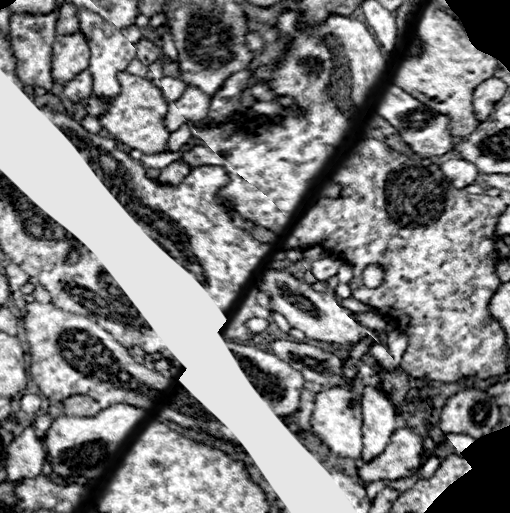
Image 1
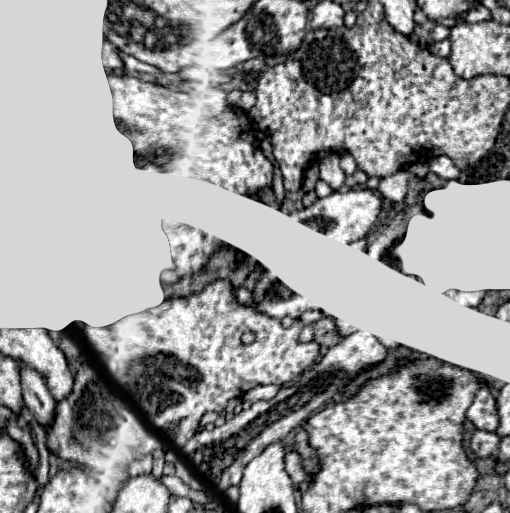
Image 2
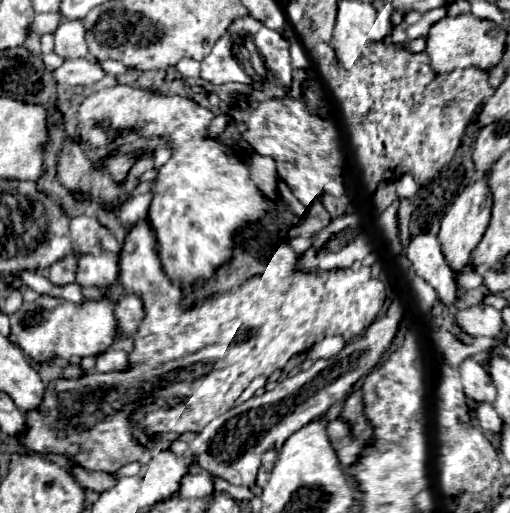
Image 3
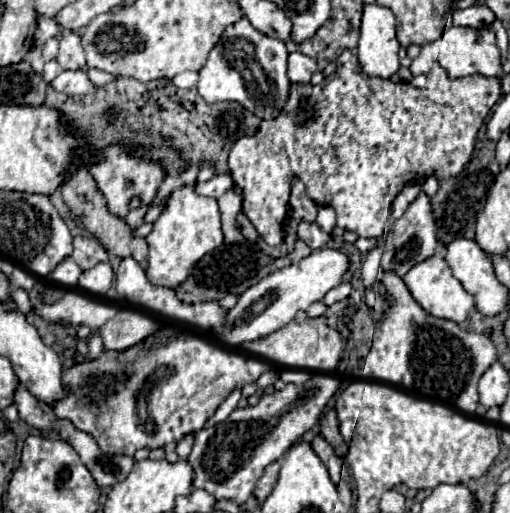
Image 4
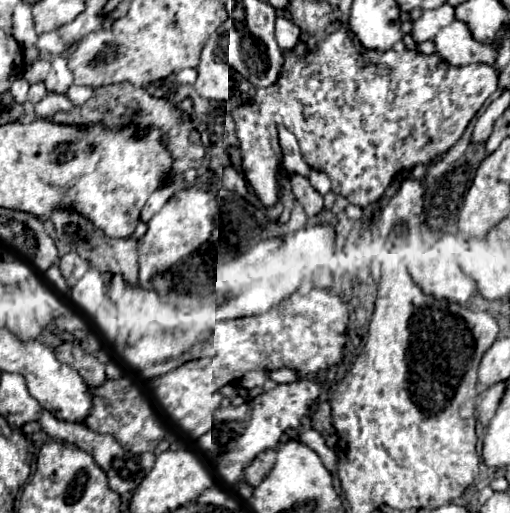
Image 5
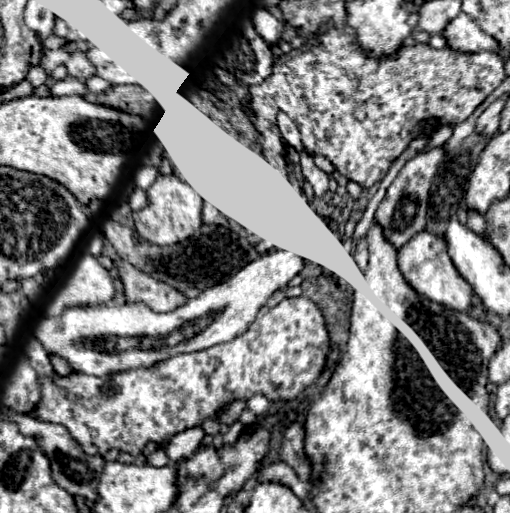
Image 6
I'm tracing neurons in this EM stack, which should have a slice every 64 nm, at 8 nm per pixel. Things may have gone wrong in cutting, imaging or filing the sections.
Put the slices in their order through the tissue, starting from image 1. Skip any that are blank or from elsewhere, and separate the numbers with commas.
1, 2, 3, 4, 5, 6

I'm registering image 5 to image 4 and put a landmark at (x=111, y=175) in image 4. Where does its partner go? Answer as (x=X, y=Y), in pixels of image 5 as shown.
(x=99, y=185)

